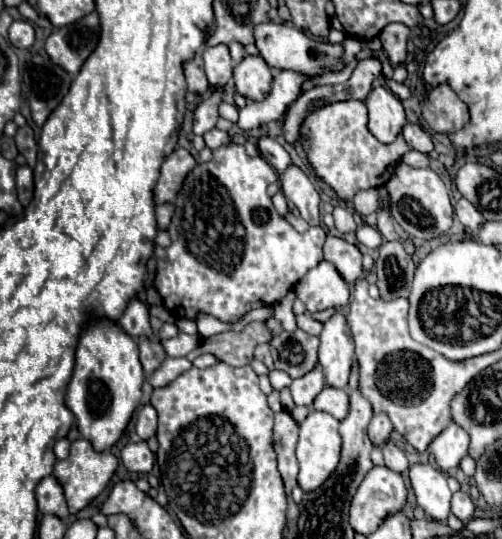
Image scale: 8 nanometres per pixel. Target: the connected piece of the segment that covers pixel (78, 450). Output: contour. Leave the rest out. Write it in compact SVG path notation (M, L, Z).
M86 438L74 440L70 446L70 456L66 460L58 460L54 466L54 476L58 478L58 482L64 488L64 496L66 496L70 514L80 512L92 498L96 498L108 486L116 468L118 468L118 458L112 452L106 452L106 450L96 452L92 442L88 442Z

